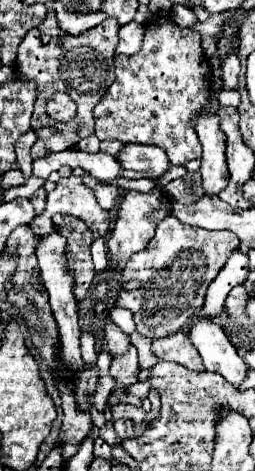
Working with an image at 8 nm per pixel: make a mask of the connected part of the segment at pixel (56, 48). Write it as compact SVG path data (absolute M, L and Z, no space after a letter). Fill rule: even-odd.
M106 18L100 22L100 26L94 26L92 30L78 34L78 36L56 36L48 44L42 44L38 30L30 30L26 38L20 42L18 48L18 68L16 72L24 78L32 78L38 82L38 100L32 112L32 128L42 128L42 126L52 126L56 130L54 138L46 140L48 150L52 152L62 152L68 146L74 146L86 136L94 134L94 118L92 110L114 82L114 54L116 54L116 42L118 42L118 30L120 24L116 18ZM56 92L68 92L72 100L78 104L78 116L70 120L68 124L56 122L48 118L44 112L44 106L48 98Z

